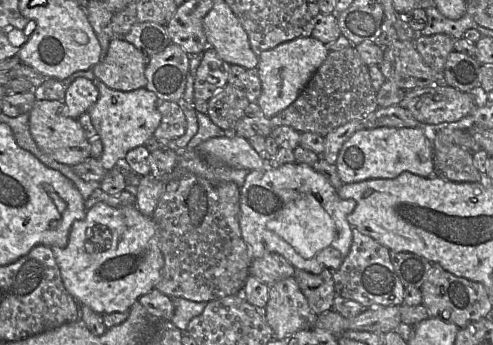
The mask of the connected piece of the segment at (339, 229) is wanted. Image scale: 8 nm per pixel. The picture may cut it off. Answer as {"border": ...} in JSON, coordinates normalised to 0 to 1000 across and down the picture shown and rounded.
{"border":[[[602,470],[578,475],[564,487],[509,493],[489,542],[487,551],[487,664],[493,696],[497,699],[507,745],[507,765],[511,754],[531,745],[542,733],[562,733],[586,757],[598,780],[613,780],[629,791],[645,794],[657,780],[680,786],[688,780],[698,751],[706,739],[716,678],[714,658],[708,649],[704,629],[722,600],[722,583],[716,577],[694,577],[682,548],[653,504],[641,499],[631,481],[623,475],[609,475]]]}

